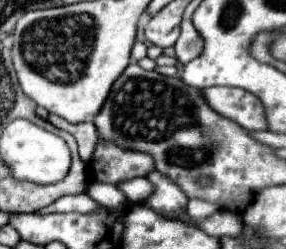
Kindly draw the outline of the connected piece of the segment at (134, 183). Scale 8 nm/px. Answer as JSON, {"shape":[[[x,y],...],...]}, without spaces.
{"shape":[[[130,178],[116,186],[118,186],[118,190],[124,190],[124,194],[128,198],[140,198],[140,202],[144,200],[144,196],[150,196],[150,192],[152,192],[152,184],[146,178]]]}

